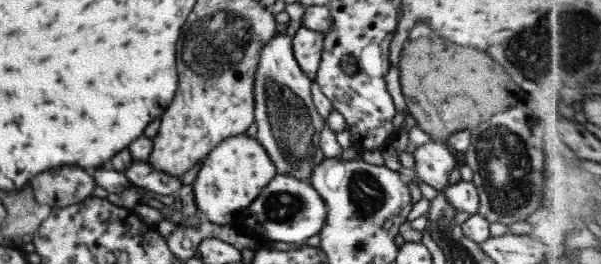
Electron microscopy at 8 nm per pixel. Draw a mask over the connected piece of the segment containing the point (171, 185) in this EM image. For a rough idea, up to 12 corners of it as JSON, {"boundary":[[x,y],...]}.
{"boundary":[[143,161],[122,174],[132,186],[169,195],[180,179],[155,172]]}

